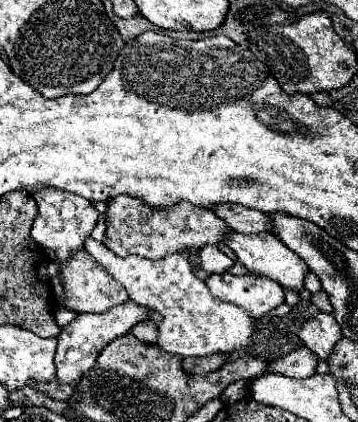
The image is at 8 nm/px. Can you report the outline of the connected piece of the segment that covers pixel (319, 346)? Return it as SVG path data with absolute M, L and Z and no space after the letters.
M316 313L298 329L300 341L314 351L322 361L332 353L334 345L342 339L340 327L328 313Z

